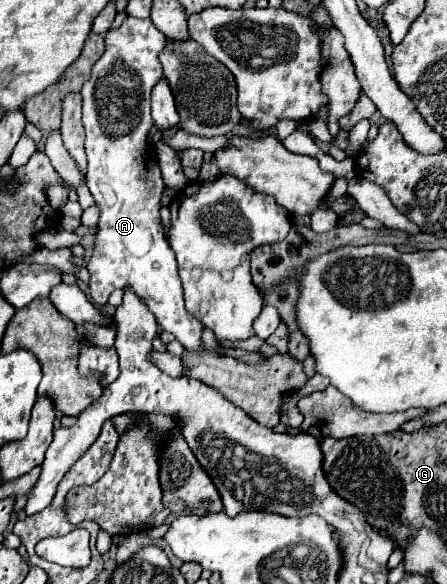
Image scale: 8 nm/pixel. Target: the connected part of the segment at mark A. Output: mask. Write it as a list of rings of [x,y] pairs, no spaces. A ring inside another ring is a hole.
[[[125,17],[123,25],[117,31],[107,31],[105,37],[105,53],[93,65],[91,79],[83,85],[83,125],[85,125],[85,149],[87,149],[87,185],[101,209],[99,231],[95,235],[93,253],[87,263],[87,271],[91,273],[91,301],[97,307],[105,307],[109,295],[115,289],[131,287],[135,295],[149,307],[149,311],[157,317],[157,323],[163,331],[175,335],[175,339],[189,351],[201,351],[201,331],[203,323],[197,321],[189,311],[185,311],[183,295],[181,295],[181,279],[177,273],[175,255],[165,239],[165,229],[159,215],[159,199],[165,191],[163,177],[157,165],[157,157],[153,147],[147,141],[147,133],[153,127],[151,119],[151,89],[163,79],[161,63],[157,63],[157,53],[165,45],[165,35],[157,31],[151,19],[133,19]]]

